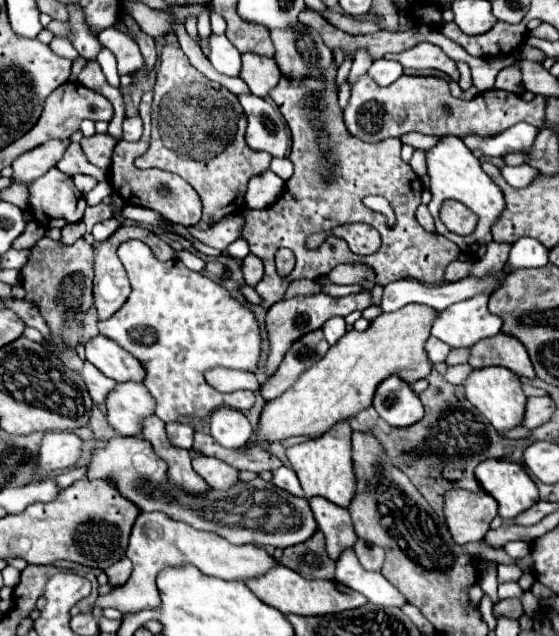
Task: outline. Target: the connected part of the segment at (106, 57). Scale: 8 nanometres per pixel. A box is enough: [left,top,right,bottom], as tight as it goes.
[96,49,120,87]

